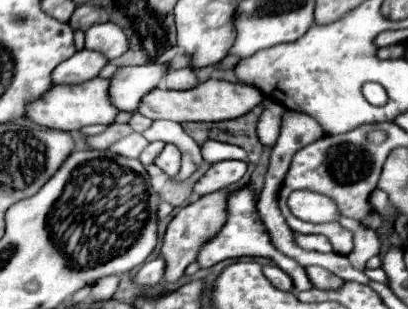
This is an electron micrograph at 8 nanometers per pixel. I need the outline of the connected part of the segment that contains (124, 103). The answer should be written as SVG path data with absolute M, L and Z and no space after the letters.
M142 65L142 67L120 67L116 71L116 75L110 79L110 101L114 103L114 107L118 107L120 111L134 111L138 107L138 103L142 101L142 97L150 91L156 89L160 79L168 73L168 65Z

